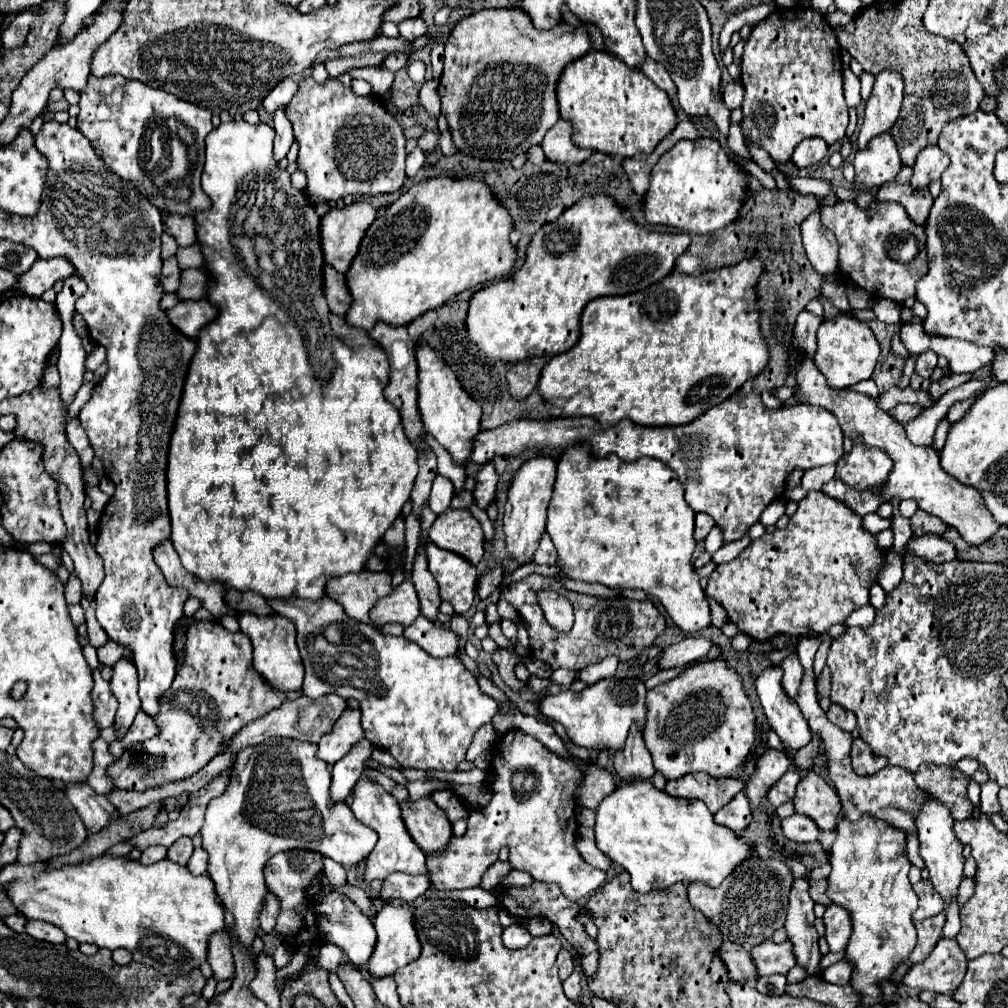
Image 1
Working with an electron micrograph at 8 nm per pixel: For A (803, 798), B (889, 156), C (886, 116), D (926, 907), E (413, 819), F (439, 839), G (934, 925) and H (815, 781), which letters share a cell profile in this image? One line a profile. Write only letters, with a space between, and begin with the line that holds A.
A H
B
C
D
E F
G

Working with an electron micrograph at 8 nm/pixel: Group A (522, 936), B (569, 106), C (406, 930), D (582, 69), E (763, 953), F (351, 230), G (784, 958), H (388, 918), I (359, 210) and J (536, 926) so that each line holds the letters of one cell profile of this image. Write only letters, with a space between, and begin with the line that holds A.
A
B D
C H
E G
F I
J

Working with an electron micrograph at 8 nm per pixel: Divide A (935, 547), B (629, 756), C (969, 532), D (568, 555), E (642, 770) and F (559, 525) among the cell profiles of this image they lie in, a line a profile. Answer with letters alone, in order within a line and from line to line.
A
B E
C
D F

